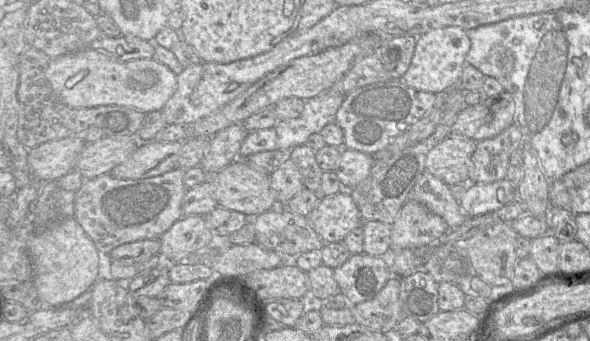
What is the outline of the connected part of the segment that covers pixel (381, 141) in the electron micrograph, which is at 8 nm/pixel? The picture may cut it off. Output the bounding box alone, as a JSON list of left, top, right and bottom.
[334,79,435,155]

